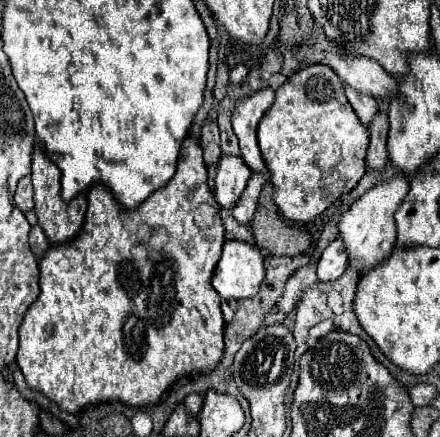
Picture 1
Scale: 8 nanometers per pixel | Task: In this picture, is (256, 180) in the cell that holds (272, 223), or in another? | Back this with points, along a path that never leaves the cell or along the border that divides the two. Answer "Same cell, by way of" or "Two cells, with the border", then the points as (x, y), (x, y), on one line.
Two cells, with the border (249, 225), (251, 224), (252, 218), (255, 216), (257, 203), (259, 201), (259, 195), (262, 191), (263, 185), (267, 181), (269, 181)

